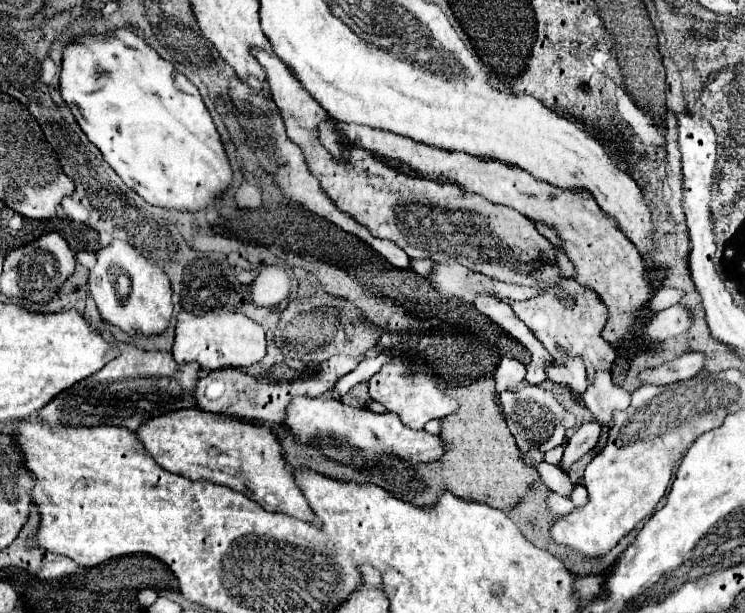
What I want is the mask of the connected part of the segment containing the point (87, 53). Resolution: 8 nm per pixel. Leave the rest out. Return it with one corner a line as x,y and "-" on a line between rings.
115,30
109,38
81,36
77,44
67,46
61,96
71,106
89,142
101,150
105,162
149,204
195,214
217,204
231,186
233,168
199,90
131,30

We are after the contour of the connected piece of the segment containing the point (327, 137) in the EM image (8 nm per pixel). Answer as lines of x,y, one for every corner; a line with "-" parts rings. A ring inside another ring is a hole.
331,118
327,122
321,122
319,138
321,138
321,144
331,150
333,158
337,158
337,162
345,162
345,158
341,158
341,140
337,138
337,130
333,130
333,126
335,126
335,120

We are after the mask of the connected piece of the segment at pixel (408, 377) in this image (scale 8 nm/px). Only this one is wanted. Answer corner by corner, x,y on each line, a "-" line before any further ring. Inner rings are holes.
417,358
413,364
389,364
383,366
371,380
369,380
369,394
375,402
381,402
389,412
395,412
403,418
405,426
413,430
421,430
425,422
433,418
443,418
447,414
453,414
457,410
457,402
443,394
441,386
447,386
443,380
435,378
431,370
425,366
421,358

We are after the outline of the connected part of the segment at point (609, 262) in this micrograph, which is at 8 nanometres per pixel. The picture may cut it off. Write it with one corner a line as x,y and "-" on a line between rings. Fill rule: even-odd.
339,122
337,126
345,130
345,136
353,142
353,146
361,146
361,150
373,154
375,158
395,160
415,174
431,174
437,178
445,178
449,184
457,186
463,192
479,194
493,204
509,206
535,222
551,226
561,240
561,252
571,260
575,268
575,280
585,288
593,288
609,310
609,318
601,336
617,350
633,348
637,344
633,328
641,318
647,316
645,304
651,298
649,282
645,280
645,264
633,242
629,242
629,238
625,238
625,234
619,230
613,218
609,218
597,206
597,202
593,202
593,196
589,192
573,192
549,186
547,182
535,180
529,172
521,168
507,166
495,160
489,162
469,154
445,152
417,142
397,142
397,134
373,130
369,126

